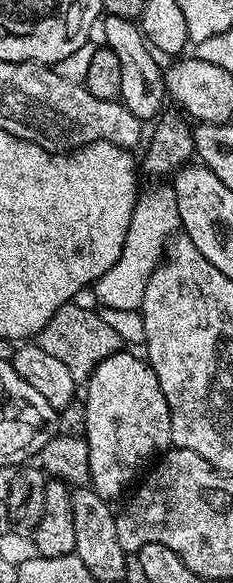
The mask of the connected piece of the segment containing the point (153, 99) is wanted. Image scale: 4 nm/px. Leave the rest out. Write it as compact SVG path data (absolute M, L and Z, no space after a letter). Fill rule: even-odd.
M105 16L103 25L103 44L114 51L114 55L118 55L118 63L122 63L122 91L119 100L141 123L148 123L148 120L151 122L165 108L166 102L164 74L162 65L156 62L157 54L150 48L139 24L133 18Z

